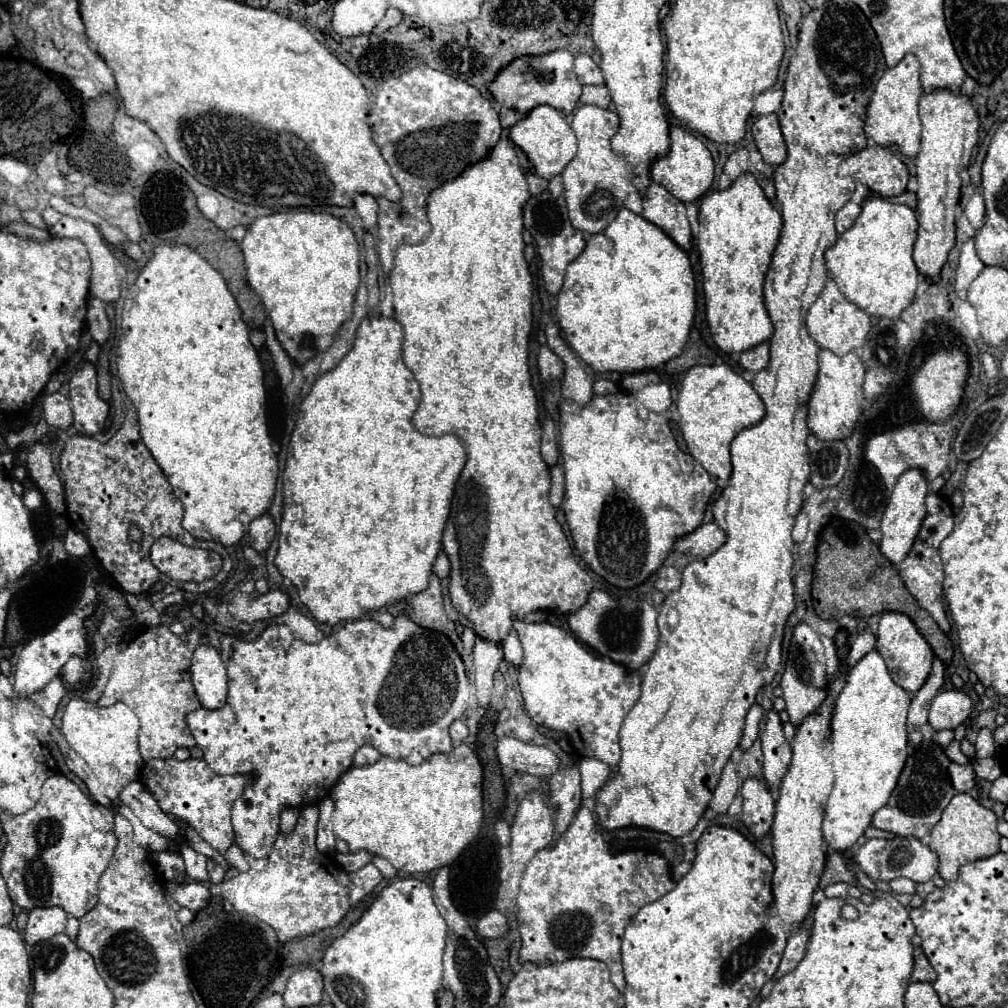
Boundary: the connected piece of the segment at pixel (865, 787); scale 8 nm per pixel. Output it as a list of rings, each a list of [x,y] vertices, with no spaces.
[[[871,650],[869,654],[865,654],[865,656],[863,656],[863,658],[861,658],[861,660],[859,660],[859,662],[847,672],[847,676],[845,676],[845,686],[843,686],[843,690],[839,692],[839,696],[837,696],[837,700],[835,700],[835,706],[833,706],[833,716],[831,716],[831,736],[827,736],[827,744],[825,744],[825,748],[823,748],[823,756],[825,756],[825,764],[823,764],[823,766],[825,766],[827,770],[831,770],[833,778],[835,778],[835,782],[834,780],[833,782],[829,782],[833,783],[833,792],[831,792],[829,800],[825,802],[825,816],[823,818],[823,838],[825,838],[825,842],[827,842],[833,850],[837,850],[837,852],[849,852],[849,850],[855,846],[855,842],[865,834],[865,830],[871,826],[871,818],[873,818],[873,814],[875,814],[879,808],[883,808],[883,806],[887,804],[887,800],[889,800],[893,788],[897,786],[899,776],[907,760],[907,726],[905,726],[905,722],[907,722],[907,710],[909,710],[909,704],[911,704],[911,696],[909,696],[909,692],[905,692],[901,686],[897,686],[897,684],[891,680],[889,670],[887,670],[883,658],[879,656],[877,650]]]

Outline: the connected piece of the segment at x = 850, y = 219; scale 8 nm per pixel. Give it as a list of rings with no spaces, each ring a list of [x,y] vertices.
[[[847,202],[847,204],[837,212],[837,216],[835,216],[837,234],[843,234],[847,228],[851,228],[859,214],[861,214],[861,206],[855,204],[855,202]]]

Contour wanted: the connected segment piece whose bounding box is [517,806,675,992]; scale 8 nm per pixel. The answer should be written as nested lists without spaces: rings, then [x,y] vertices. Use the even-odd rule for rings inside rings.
[[[581,806],[569,830],[555,842],[555,846],[539,850],[527,864],[527,870],[523,874],[521,890],[517,896],[517,922],[521,934],[519,962],[553,964],[569,958],[595,958],[609,966],[611,982],[617,986],[619,992],[623,992],[625,978],[621,968],[621,938],[625,926],[631,922],[631,916],[635,916],[641,906],[659,900],[673,888],[675,880],[671,878],[671,868],[663,856],[643,850],[613,854],[609,844],[601,836],[593,814]]]

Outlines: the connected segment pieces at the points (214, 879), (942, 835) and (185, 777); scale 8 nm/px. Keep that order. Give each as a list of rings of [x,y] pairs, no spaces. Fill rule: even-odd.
[[[213,860],[207,862],[207,870],[209,870],[209,882],[211,882],[211,884],[219,884],[219,882],[223,882],[225,870],[223,870],[221,866],[217,866]]]
[[[957,794],[943,810],[941,820],[933,828],[929,836],[929,848],[939,856],[939,876],[945,880],[955,880],[959,868],[969,860],[987,858],[999,852],[999,832],[997,832],[997,816],[993,810],[981,806],[969,794]]]
[[[175,758],[167,760],[151,760],[147,762],[149,772],[153,774],[149,782],[149,790],[153,792],[159,806],[173,814],[175,818],[193,826],[205,842],[209,842],[219,854],[225,854],[227,848],[233,844],[233,826],[231,826],[231,806],[243,794],[245,786],[251,782],[249,774],[235,774],[235,776],[219,776],[209,770],[205,760],[187,758],[183,762]]]

